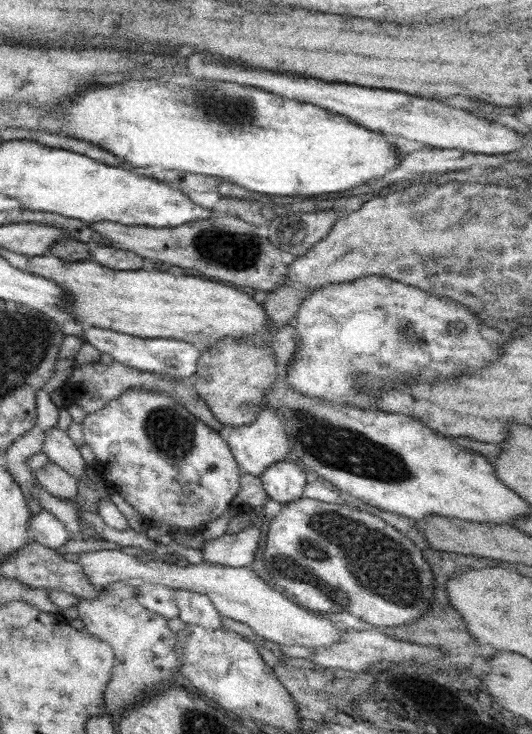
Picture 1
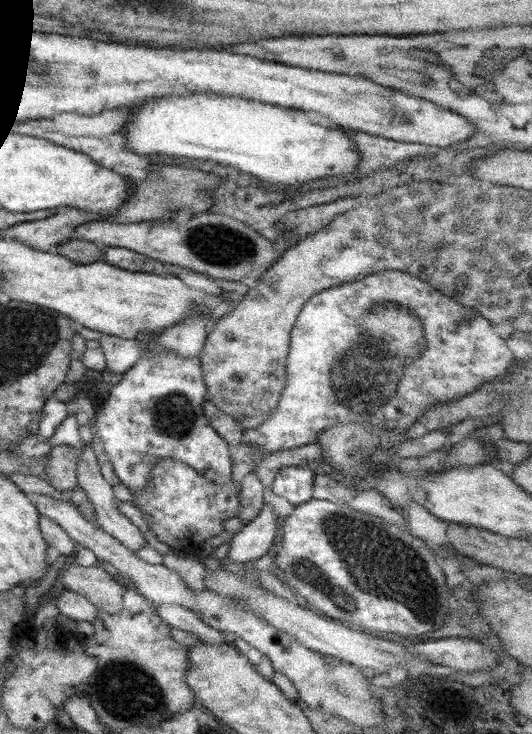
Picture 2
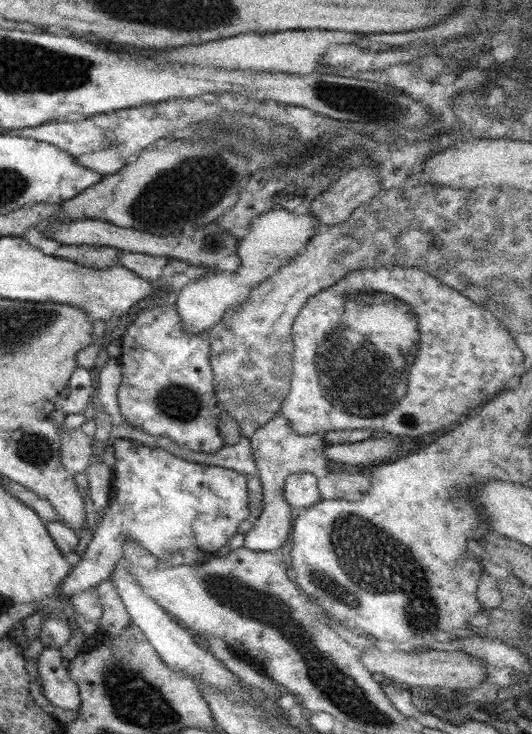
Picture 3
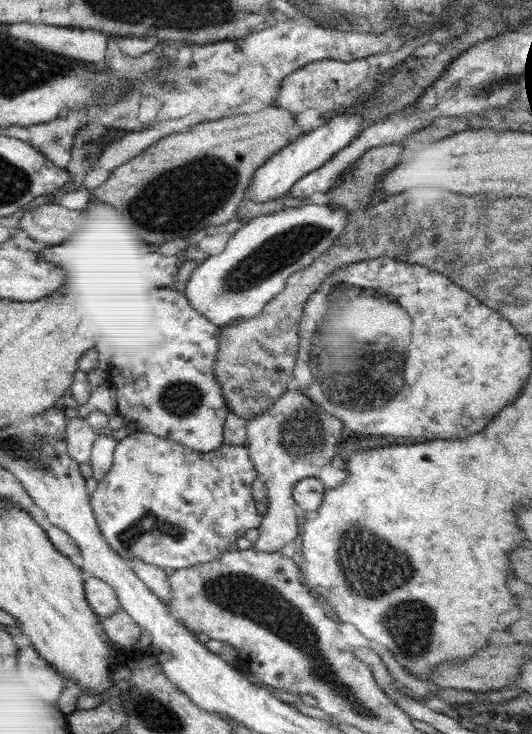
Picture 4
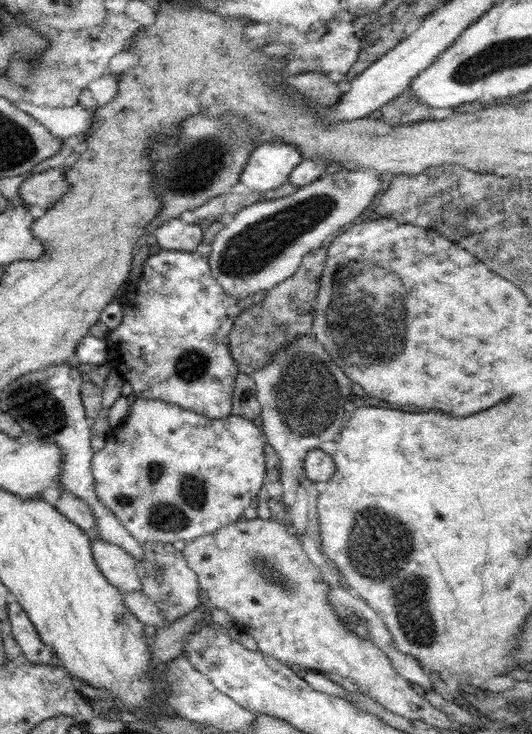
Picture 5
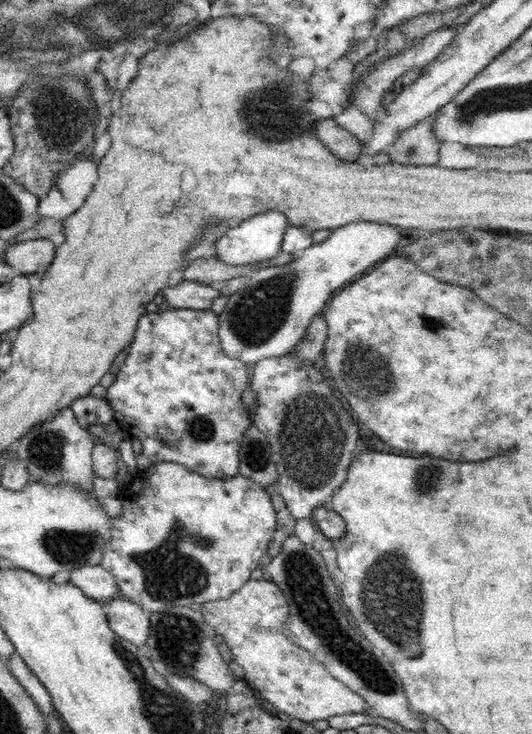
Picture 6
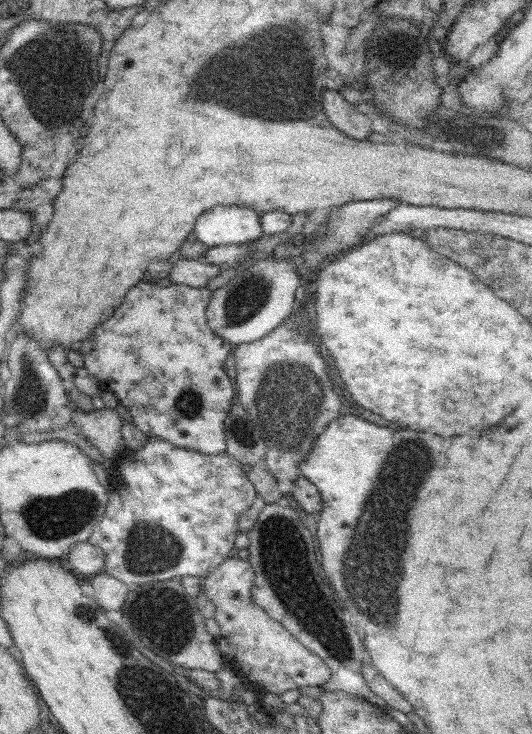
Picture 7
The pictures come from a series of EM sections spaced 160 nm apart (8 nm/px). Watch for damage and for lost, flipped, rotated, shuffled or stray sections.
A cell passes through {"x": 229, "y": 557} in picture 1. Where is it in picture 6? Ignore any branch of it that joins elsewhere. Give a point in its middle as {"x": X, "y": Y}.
{"x": 312, "y": 439}

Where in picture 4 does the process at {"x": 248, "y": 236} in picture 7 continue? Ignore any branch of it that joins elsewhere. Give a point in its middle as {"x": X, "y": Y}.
{"x": 311, "y": 151}

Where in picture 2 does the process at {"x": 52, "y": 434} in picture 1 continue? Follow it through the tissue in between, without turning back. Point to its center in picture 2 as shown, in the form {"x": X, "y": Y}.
{"x": 99, "y": 493}

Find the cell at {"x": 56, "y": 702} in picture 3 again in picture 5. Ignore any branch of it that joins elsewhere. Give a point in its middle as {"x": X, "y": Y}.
{"x": 24, "y": 635}

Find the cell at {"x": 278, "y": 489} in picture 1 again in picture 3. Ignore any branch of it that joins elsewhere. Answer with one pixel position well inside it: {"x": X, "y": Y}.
{"x": 301, "y": 491}

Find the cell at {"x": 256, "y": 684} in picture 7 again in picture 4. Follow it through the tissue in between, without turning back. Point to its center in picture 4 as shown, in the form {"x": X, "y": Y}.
{"x": 256, "y": 601}

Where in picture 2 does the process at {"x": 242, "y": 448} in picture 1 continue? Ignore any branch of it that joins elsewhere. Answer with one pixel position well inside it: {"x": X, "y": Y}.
{"x": 348, "y": 349}

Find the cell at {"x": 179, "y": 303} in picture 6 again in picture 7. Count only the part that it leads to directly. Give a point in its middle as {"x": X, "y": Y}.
{"x": 194, "y": 274}

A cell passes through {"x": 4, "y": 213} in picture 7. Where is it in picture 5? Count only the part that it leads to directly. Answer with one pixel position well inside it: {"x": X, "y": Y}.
{"x": 43, "y": 189}

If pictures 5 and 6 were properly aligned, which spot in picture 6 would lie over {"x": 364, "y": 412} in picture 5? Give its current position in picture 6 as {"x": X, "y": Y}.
{"x": 373, "y": 465}

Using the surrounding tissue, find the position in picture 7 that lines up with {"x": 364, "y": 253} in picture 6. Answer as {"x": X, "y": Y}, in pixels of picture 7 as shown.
{"x": 352, "y": 230}

